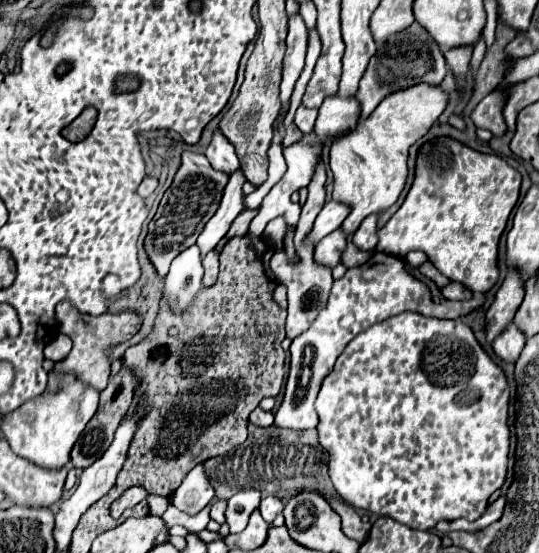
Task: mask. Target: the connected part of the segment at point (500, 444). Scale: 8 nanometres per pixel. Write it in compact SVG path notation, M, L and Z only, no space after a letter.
M403 312L391 316L359 334L337 358L333 372L323 380L323 386L315 402L315 410L319 414L317 426L319 442L329 452L329 476L339 496L355 508L369 510L377 516L389 516L415 530L431 530L441 520L455 518L475 520L485 512L489 496L501 488L507 474L507 456L509 456L507 406L509 406L509 386L505 380L505 372L479 346L479 342L473 336L473 330L459 318L457 320L427 318L417 312Z

